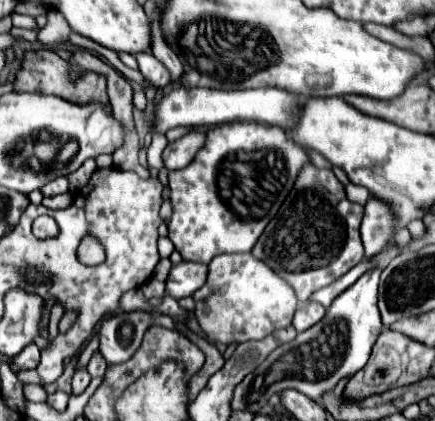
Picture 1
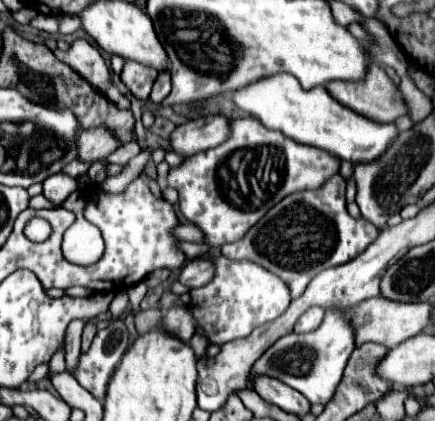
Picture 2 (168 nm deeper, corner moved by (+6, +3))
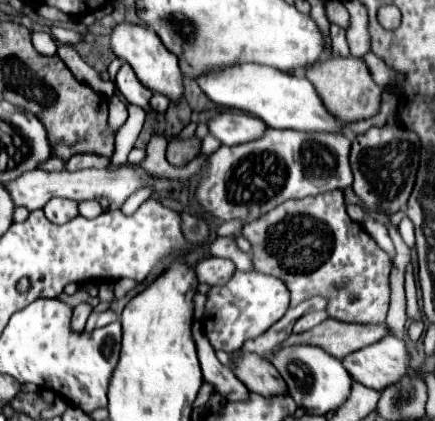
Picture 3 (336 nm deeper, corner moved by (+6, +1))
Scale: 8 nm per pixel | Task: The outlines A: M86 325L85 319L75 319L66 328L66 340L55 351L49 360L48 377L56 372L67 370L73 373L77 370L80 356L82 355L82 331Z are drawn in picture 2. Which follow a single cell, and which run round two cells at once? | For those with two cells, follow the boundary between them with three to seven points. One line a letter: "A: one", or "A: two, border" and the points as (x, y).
A: two, border (66, 340), (65, 355), (66, 369)

